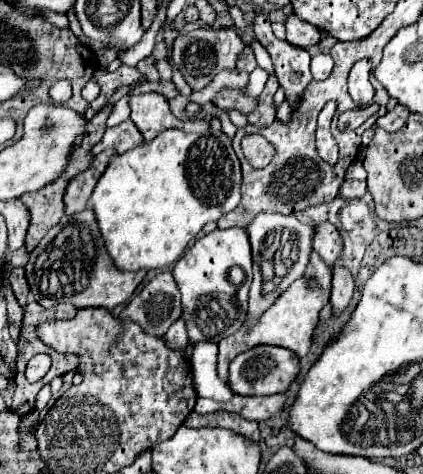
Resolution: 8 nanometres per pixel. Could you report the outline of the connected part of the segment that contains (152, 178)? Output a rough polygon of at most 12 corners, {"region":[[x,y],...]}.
{"region":[[222,131],[116,155],[94,209],[120,271],[180,259],[240,203]]}

